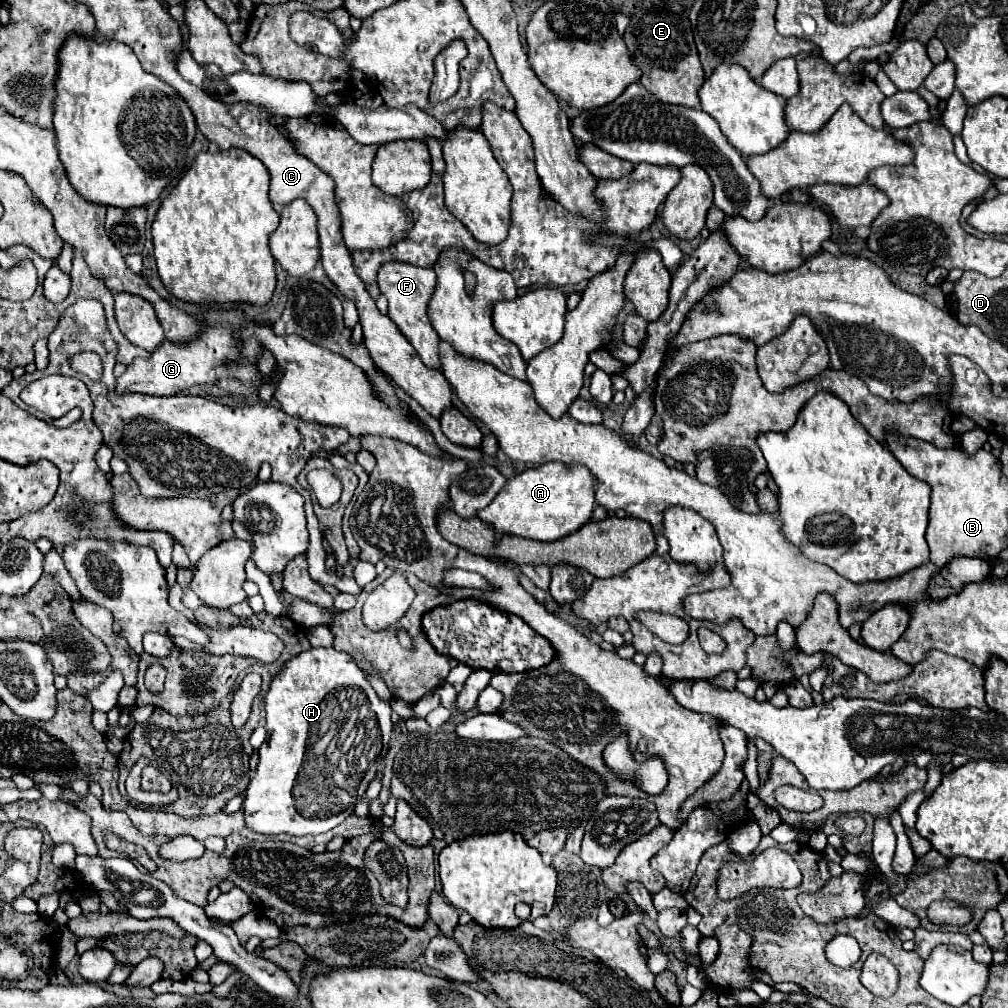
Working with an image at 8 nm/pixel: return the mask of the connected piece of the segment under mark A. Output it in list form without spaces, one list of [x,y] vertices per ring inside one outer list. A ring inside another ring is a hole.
[[[563,462],[529,468],[505,482],[495,500],[477,516],[495,526],[497,534],[515,534],[531,540],[559,540],[591,520],[595,508],[595,482],[585,466],[565,466]]]

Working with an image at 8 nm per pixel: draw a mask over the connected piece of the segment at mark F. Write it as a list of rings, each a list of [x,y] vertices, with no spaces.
[[[387,262],[385,266],[381,266],[377,274],[379,290],[389,300],[389,318],[397,324],[401,334],[411,342],[411,346],[417,350],[425,366],[431,366],[431,368],[439,368],[439,356],[437,356],[439,334],[435,332],[435,328],[427,318],[427,302],[433,294],[435,282],[437,278],[431,268],[409,266],[405,262]]]

